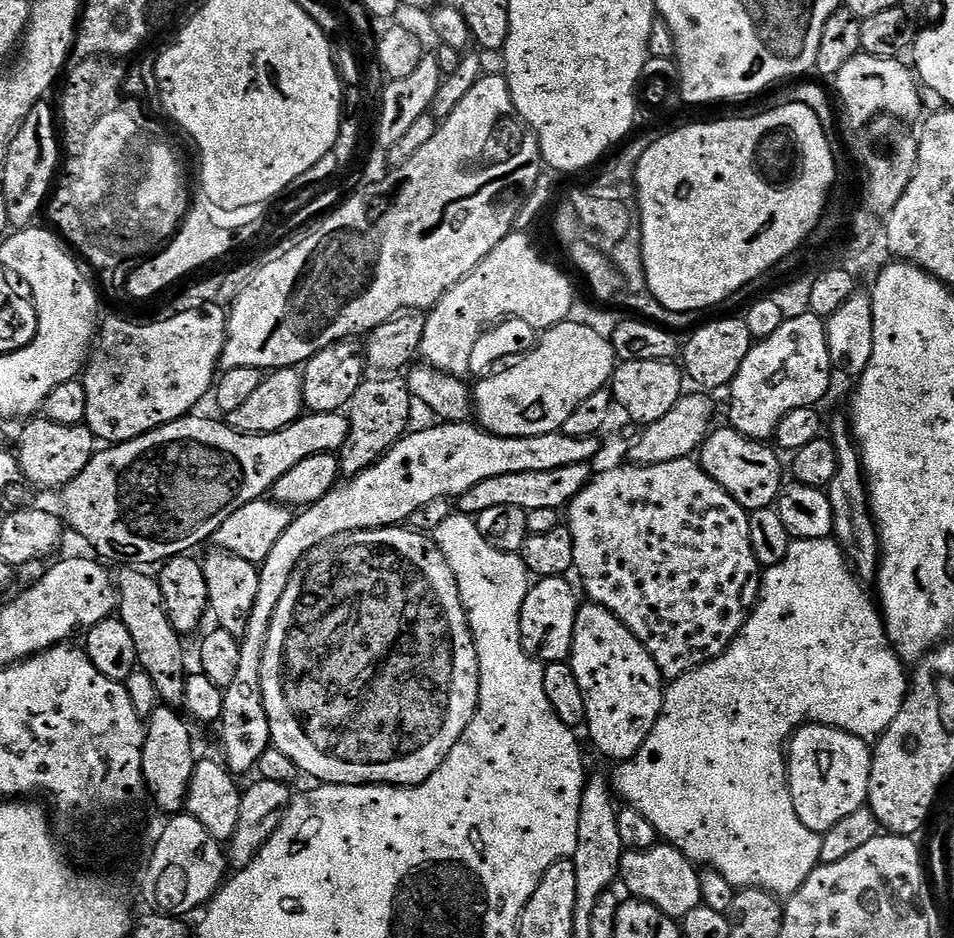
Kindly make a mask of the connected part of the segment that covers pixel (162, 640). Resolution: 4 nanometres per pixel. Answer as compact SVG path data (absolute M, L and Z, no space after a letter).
M132 566L125 567L123 571L118 576L118 619L134 638L137 665L152 679L157 697L165 705L183 705L190 675L190 669L184 665L185 641L170 622L160 585L144 573L147 571Z

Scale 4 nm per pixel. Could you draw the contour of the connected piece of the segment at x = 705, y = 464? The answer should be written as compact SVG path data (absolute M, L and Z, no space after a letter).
M731 426L723 427L709 432L698 453L700 467L715 484L726 490L726 494L730 494L730 498L734 498L734 502L738 502L738 506L742 506L750 514L773 507L779 501L782 485L786 480L786 468L785 465L784 468L780 465L780 460L776 457L777 449L763 440L746 438Z

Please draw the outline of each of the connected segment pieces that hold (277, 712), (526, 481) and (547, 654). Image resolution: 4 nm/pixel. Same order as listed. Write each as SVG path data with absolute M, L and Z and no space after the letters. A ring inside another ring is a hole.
M409 526L371 528L371 530L368 532L347 532L341 536L335 536L326 542L322 542L314 550L307 552L307 554L305 554L302 558L302 562L298 565L295 572L292 573L292 581L290 582L290 586L286 587L286 592L283 594L281 602L278 603L277 609L274 610L273 620L270 622L269 637L266 638L265 654L262 658L261 690L262 694L264 695L266 718L269 719L271 747L278 749L278 751L281 751L282 754L286 754L286 756L297 765L299 771L303 773L304 776L313 776L313 778L316 779L316 782L340 781L350 784L390 784L393 786L411 786L414 784L422 784L426 778L430 778L430 774L434 774L434 770L438 770L438 766L442 766L442 762L450 754L450 750L454 750L454 746L460 741L460 733L466 730L466 726L474 718L476 707L480 701L480 663L478 662L476 651L474 650L472 628L468 624L467 614L464 613L464 607L462 606L462 598L460 597L460 591L458 590L456 576L452 573L450 566L444 560L442 550L440 547L438 547L438 545L436 545L435 539L433 539L431 535L423 532L417 532L415 529ZM288 710L306 710L306 712L310 712L310 714L324 714L324 710L326 710L326 712L332 712L332 714L334 714L334 712L340 712L340 714L352 714L356 722L364 722L364 728L360 728L360 740L358 740L358 744L360 744L360 760L366 760L366 768L360 768L360 762L358 762L358 768L354 768L354 760L348 760L348 758L350 758L354 752L348 752L348 754L346 754L346 764L344 764L344 754L342 754L342 752L334 752L334 762L330 762L328 760L330 758L330 750L328 750L328 748L324 748L326 760L321 758L320 752L316 752L316 748L312 748L312 744L308 744L308 740L304 740L304 732L300 732L300 728L296 728L296 720L292 720L292 716L288 716ZM438 712L452 714L452 716L446 716L446 720L449 722L446 722L448 729L445 732L442 732L442 718L440 718L440 714L438 714Z
M589 463L564 466L557 470L526 471L523 474L502 474L498 478L486 479L472 487L469 492L459 497L459 511L463 515L479 516L486 510L514 506L530 514L540 510L563 509L571 503L578 493L591 480L592 470Z
M546 576L537 579L529 587L522 602L520 615L520 637L522 646L534 660L541 664L562 664L572 655L574 642L574 622L578 599L572 589L571 579L563 576Z

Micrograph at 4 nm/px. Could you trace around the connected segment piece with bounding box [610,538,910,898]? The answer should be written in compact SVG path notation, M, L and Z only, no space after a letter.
M793 539L790 550L778 566L767 569L760 581L760 599L748 615L748 621L740 633L732 639L731 646L721 656L706 662L702 667L682 674L671 681L664 690L664 705L660 717L656 719L654 730L646 738L642 750L632 760L615 765L616 773L610 776L610 784L615 795L628 804L633 804L644 815L648 824L656 827L661 841L678 849L686 859L697 866L707 866L711 871L722 874L737 890L760 889L777 898L787 898L797 892L810 878L810 874L820 864L822 852L821 833L802 826L802 818L794 814L794 802L788 793L788 766L786 763L786 745L791 741L793 732L806 724L825 724L831 728L840 728L855 736L861 736L872 742L883 736L884 731L898 718L904 700L908 696L910 676L892 645L888 643L888 633L884 630L882 613L870 597L864 593L865 585L858 579L857 573L850 567L850 561L843 548L835 539L798 540Z

